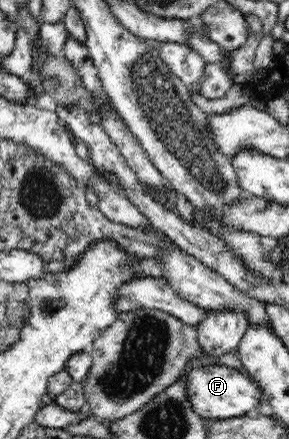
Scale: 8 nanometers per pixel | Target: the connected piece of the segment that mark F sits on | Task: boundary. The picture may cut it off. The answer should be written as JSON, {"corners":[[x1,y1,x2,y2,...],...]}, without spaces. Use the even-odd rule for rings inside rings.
{"corners":[[204,364,194,368,188,374,188,397,196,413,212,420,254,414,265,399,261,388,250,375,222,364]]}

